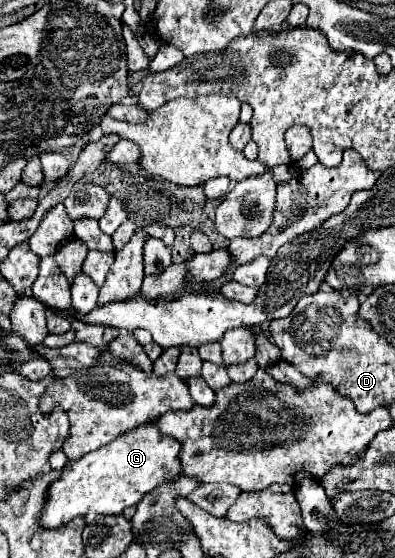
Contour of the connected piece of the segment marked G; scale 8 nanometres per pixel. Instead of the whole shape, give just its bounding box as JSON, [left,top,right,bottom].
[39,423,181,529]

